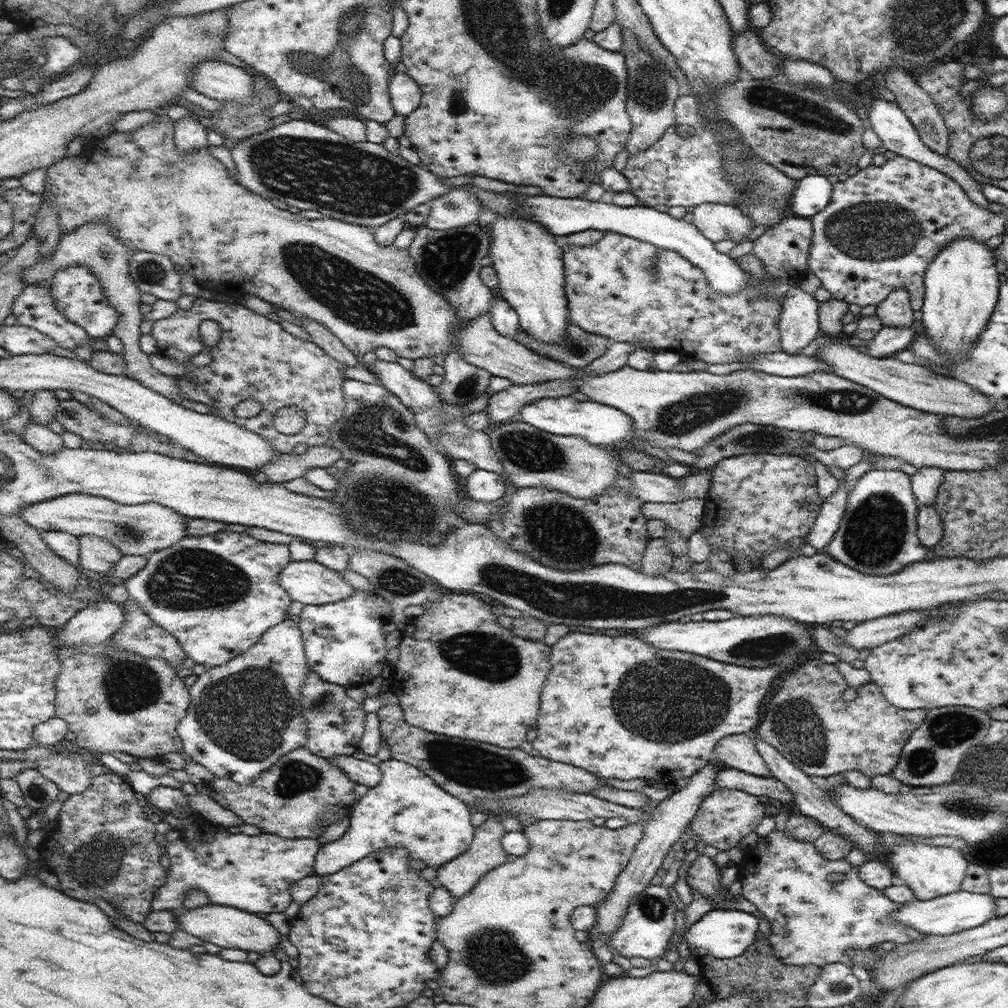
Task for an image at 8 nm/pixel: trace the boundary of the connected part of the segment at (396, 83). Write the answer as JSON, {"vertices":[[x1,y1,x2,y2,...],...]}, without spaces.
{"vertices":[[395,74,389,80,389,98,395,114,409,116,419,108,421,88,409,74]]}

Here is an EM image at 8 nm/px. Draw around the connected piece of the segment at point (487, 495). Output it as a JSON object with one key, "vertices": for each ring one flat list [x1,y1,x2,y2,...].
{"vertices":[[475,470,465,478,465,490,467,496,479,502,495,502,503,496,505,492,507,478,495,472,485,472,485,470]]}

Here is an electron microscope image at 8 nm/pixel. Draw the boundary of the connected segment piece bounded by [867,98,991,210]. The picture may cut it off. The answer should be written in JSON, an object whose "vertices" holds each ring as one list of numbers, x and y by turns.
{"vertices":[[879,98,879,100,873,100,867,118,869,118,871,130,879,136,881,146,883,146,885,150,891,150,891,152,895,152,897,156,903,156,903,158,917,160,917,162,921,162,921,164,925,164,925,166,929,166,929,168,935,168,937,172,941,172,941,174,953,178,953,182,957,182,957,184,961,186,961,190,963,190,963,194,967,196,967,200,971,200,975,206,979,206,979,208,983,208,983,210,989,210,989,204,991,204,991,202,987,202,985,196,981,194,981,184,977,184,977,182,965,172,965,168,963,168,961,164,957,164,955,160,951,160,947,154,945,154,945,156,939,156,937,152,931,152,931,150,921,142,917,130,913,128,913,124,911,124,909,118,903,114,903,110,897,106,895,100,893,100,893,102,881,100,881,98]]}

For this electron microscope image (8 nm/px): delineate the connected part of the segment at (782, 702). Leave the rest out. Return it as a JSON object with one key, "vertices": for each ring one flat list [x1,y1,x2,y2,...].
{"vertices":[[811,656,791,674,783,676,755,732,817,782,831,774,847,772,863,772,869,778,889,776,909,736,919,728,929,710,901,710,889,704,871,682,857,688,855,700,843,702,841,696,847,688,837,666]]}

